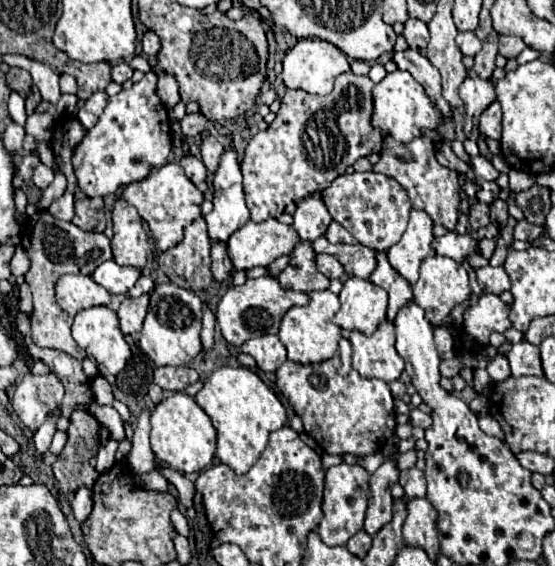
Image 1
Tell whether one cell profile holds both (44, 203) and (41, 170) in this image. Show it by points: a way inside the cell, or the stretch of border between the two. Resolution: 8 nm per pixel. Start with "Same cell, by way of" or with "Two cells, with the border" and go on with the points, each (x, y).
Two cells, with the border (42, 190), (46, 189), (46, 187), (48, 187), (48, 185), (52, 183), (55, 177), (55, 172)

